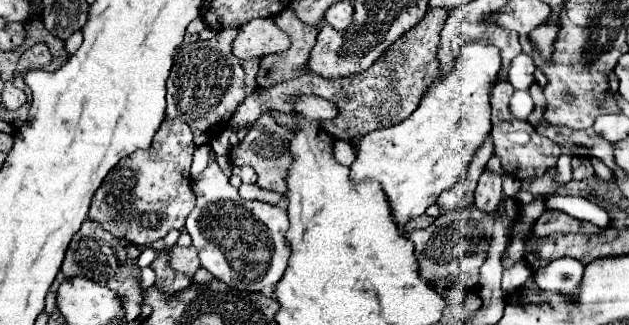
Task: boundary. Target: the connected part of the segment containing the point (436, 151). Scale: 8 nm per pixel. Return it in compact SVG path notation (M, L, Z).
M468 43L462 45L460 55L454 61L452 71L434 81L426 93L420 99L420 105L416 111L404 119L398 125L386 127L386 129L376 129L368 133L364 139L358 143L358 157L350 165L350 179L352 181L362 181L362 179L376 179L382 183L382 189L388 197L388 203L392 207L392 215L400 227L408 223L408 219L418 217L426 211L426 207L434 205L438 195L446 189L450 189L456 181L460 181L470 167L470 161L478 147L486 141L492 121L490 121L490 93L492 87L498 81L498 73L502 69L502 57L500 49L494 45L480 45L480 43Z

